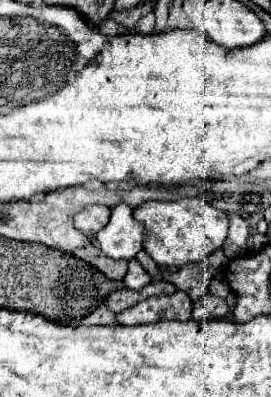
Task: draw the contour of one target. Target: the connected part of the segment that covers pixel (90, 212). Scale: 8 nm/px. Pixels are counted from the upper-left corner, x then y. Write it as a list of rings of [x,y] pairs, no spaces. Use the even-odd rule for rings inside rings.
[[[91,204],[85,206],[81,212],[75,214],[75,228],[85,232],[87,236],[95,236],[109,220],[111,210],[103,204]]]

